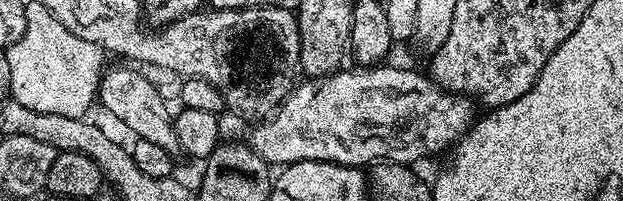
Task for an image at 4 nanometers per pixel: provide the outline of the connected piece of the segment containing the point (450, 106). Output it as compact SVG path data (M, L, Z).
M389 66L362 67L353 71L338 69L332 75L309 77L304 80L306 83L298 82L276 111L254 126L257 128L253 136L247 139L249 146L258 151L270 165L319 161L362 169L374 163L413 165L416 159L435 155L444 147L452 148L473 126L474 104L464 95L446 91L433 82L428 74L420 75L405 67Z

